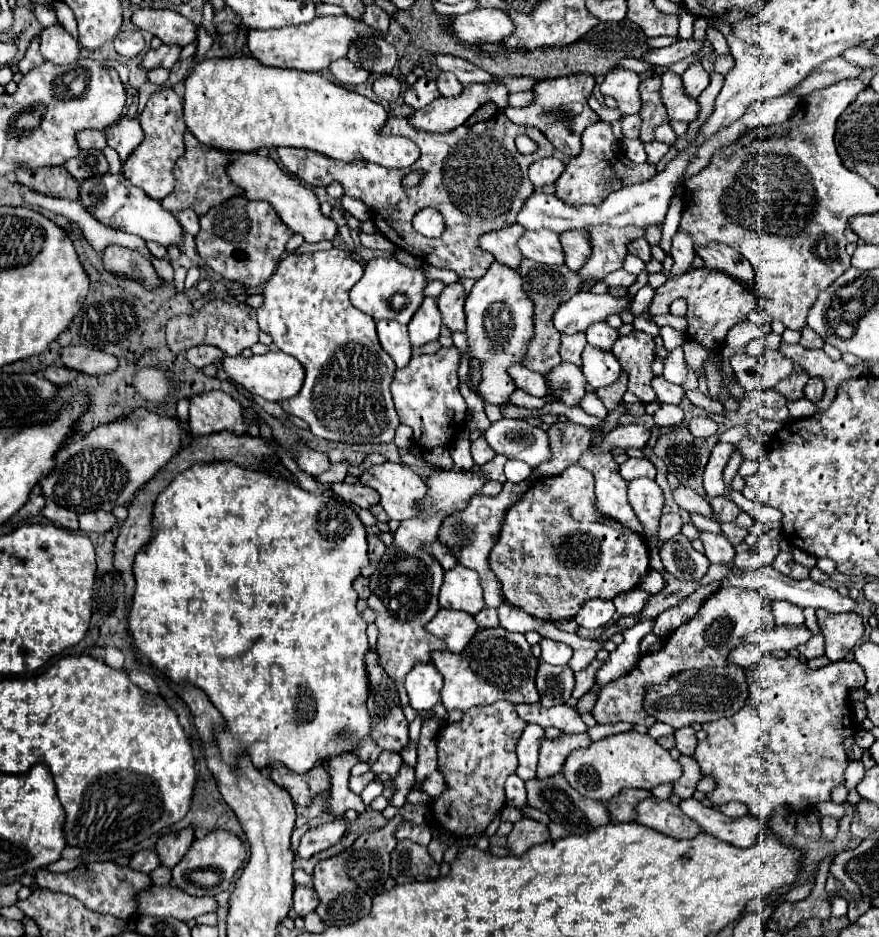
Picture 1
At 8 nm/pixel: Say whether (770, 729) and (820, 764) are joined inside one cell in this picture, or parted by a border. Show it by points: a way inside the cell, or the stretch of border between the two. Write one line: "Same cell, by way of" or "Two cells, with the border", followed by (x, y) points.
Same cell, by way of (790, 739), (802, 758)

